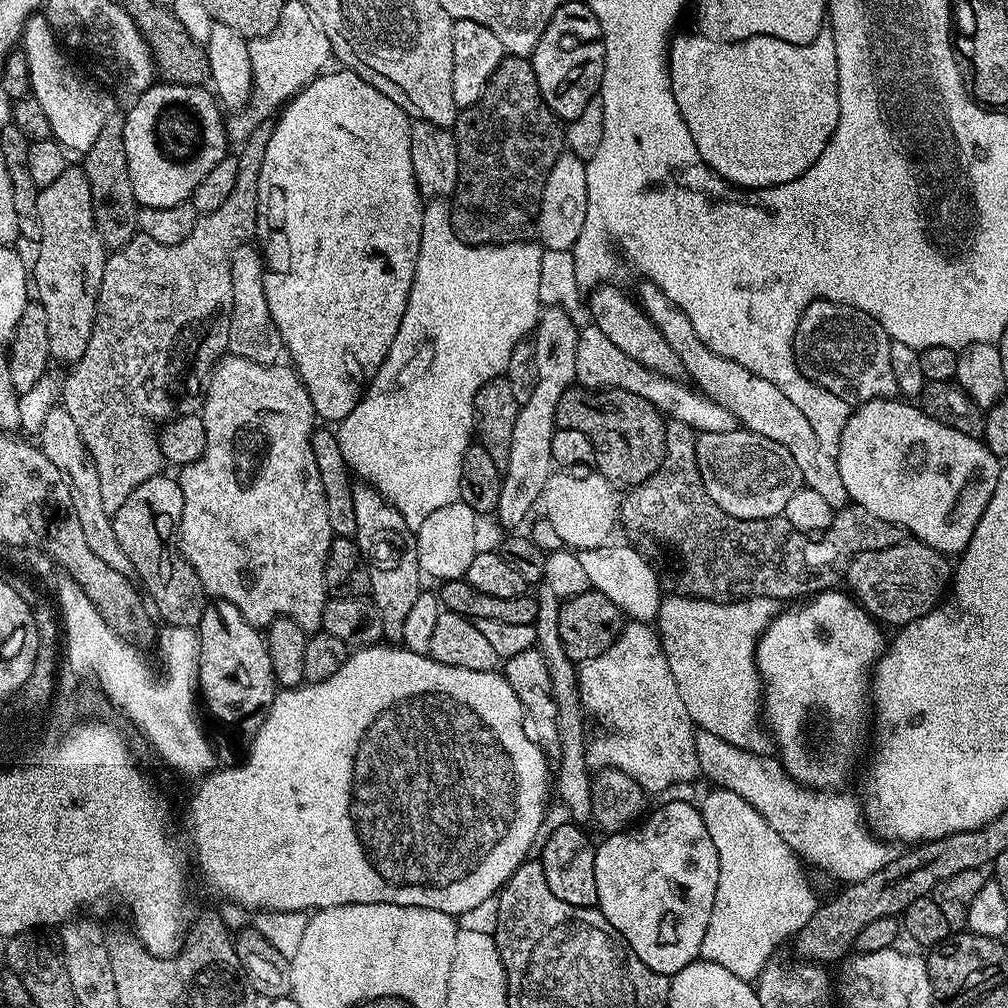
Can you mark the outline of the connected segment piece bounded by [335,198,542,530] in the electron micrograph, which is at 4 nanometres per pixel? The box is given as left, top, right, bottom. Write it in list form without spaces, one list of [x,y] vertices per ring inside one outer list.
[[[429,199],[423,205],[423,209],[422,234],[418,246],[418,262],[414,270],[414,282],[408,295],[408,305],[402,314],[402,322],[398,326],[398,330],[394,332],[394,342],[390,342],[390,350],[386,354],[382,366],[368,381],[358,406],[354,406],[352,413],[345,420],[339,421],[338,427],[335,429],[338,446],[342,450],[342,458],[348,463],[349,469],[361,481],[376,488],[389,503],[396,507],[398,513],[402,514],[402,518],[406,520],[406,524],[413,530],[420,528],[422,522],[426,522],[428,515],[434,514],[434,510],[439,510],[441,506],[450,506],[460,498],[462,458],[466,454],[469,444],[474,440],[478,390],[482,390],[482,386],[486,382],[505,375],[514,348],[535,329],[542,311],[542,303],[539,298],[540,257],[535,243],[485,244],[483,246],[465,244],[463,240],[456,237],[456,232],[452,229],[452,210],[447,199]]]

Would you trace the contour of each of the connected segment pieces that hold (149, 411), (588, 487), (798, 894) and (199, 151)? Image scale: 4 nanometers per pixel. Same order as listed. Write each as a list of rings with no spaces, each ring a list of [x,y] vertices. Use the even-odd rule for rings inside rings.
[[[265,122],[242,141],[240,152],[235,153],[238,182],[234,182],[230,198],[226,198],[218,210],[203,213],[194,230],[190,230],[190,238],[178,242],[178,246],[162,246],[162,242],[154,242],[154,238],[137,234],[105,259],[90,346],[86,346],[86,354],[71,365],[69,372],[72,373],[65,378],[64,384],[62,380],[62,406],[77,423],[98,470],[102,502],[108,516],[117,513],[142,482],[163,471],[158,425],[199,411],[208,377],[221,356],[228,352],[230,310],[234,302],[230,264],[234,250],[257,235],[258,174],[262,174],[262,162],[272,130],[273,125]],[[153,326],[157,327],[157,333],[148,336]]]
[[[572,470],[553,471],[542,497],[543,515],[548,517],[564,546],[572,550],[599,548],[609,543],[612,527],[617,527],[620,500],[617,489],[595,470],[577,474]]]
[[[717,786],[708,791],[712,792],[705,794],[698,807],[706,822],[706,830],[710,830],[714,850],[718,850],[718,890],[714,894],[714,910],[710,910],[710,922],[706,926],[706,938],[702,938],[699,959],[714,962],[730,970],[730,974],[738,974],[738,978],[752,982],[773,959],[776,947],[783,940],[791,941],[802,926],[810,922],[818,907],[818,899],[804,873],[801,858],[782,842],[770,822],[766,822],[746,798],[738,798],[738,794]]]
[[[156,82],[153,83],[152,87],[147,88],[145,92],[139,93],[139,95],[133,99],[136,101],[133,102],[132,109],[129,110],[128,116],[125,115],[123,117],[124,141],[126,142],[126,166],[130,170],[130,187],[134,190],[134,198],[139,207],[174,206],[175,204],[185,203],[185,201],[191,197],[194,186],[198,186],[198,182],[202,182],[202,178],[206,178],[206,174],[210,174],[210,170],[214,170],[214,166],[218,166],[218,162],[222,162],[222,158],[229,155],[230,148],[228,147],[230,147],[230,141],[228,139],[228,130],[226,127],[226,116],[225,113],[220,113],[220,108],[216,105],[216,100],[211,94],[213,95],[207,87],[198,84]]]

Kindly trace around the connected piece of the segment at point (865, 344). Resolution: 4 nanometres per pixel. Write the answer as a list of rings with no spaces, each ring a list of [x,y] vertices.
[[[815,300],[806,306],[794,330],[792,355],[796,357],[796,364],[807,380],[813,380],[830,394],[838,394],[838,398],[848,401],[849,405],[859,406],[868,400],[883,400],[897,395],[888,346],[888,332],[882,330],[880,321],[870,318],[870,314],[851,308],[848,304],[835,304],[833,300]]]

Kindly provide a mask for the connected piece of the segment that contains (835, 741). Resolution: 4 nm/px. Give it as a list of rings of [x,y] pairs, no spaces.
[[[829,590],[817,592],[815,596],[797,603],[789,612],[781,611],[768,624],[759,642],[756,643],[756,671],[760,673],[762,688],[762,714],[768,717],[768,724],[776,731],[778,739],[784,743],[783,759],[790,765],[790,775],[793,780],[799,782],[803,787],[813,790],[840,790],[844,783],[856,772],[860,764],[860,755],[864,752],[864,739],[870,736],[870,721],[874,716],[874,705],[872,703],[872,673],[876,667],[876,661],[884,652],[886,647],[885,629],[878,623],[876,617],[872,616],[866,609],[861,608],[859,603],[847,591]]]

